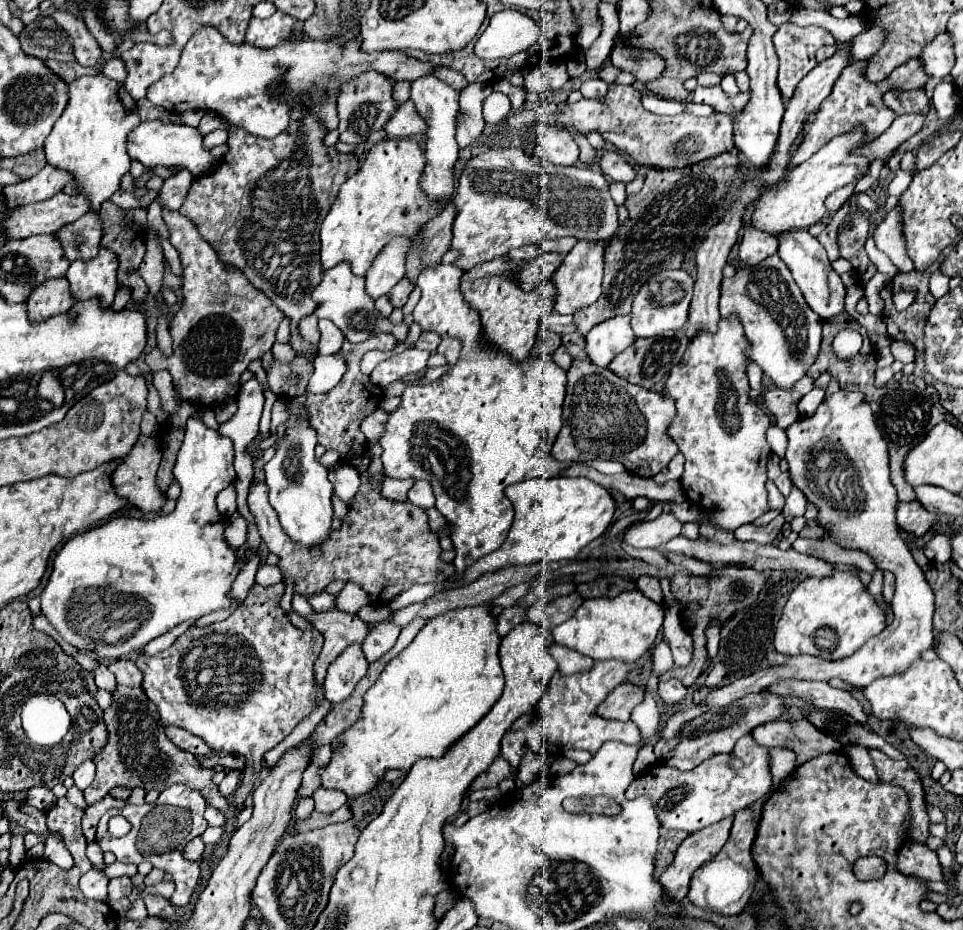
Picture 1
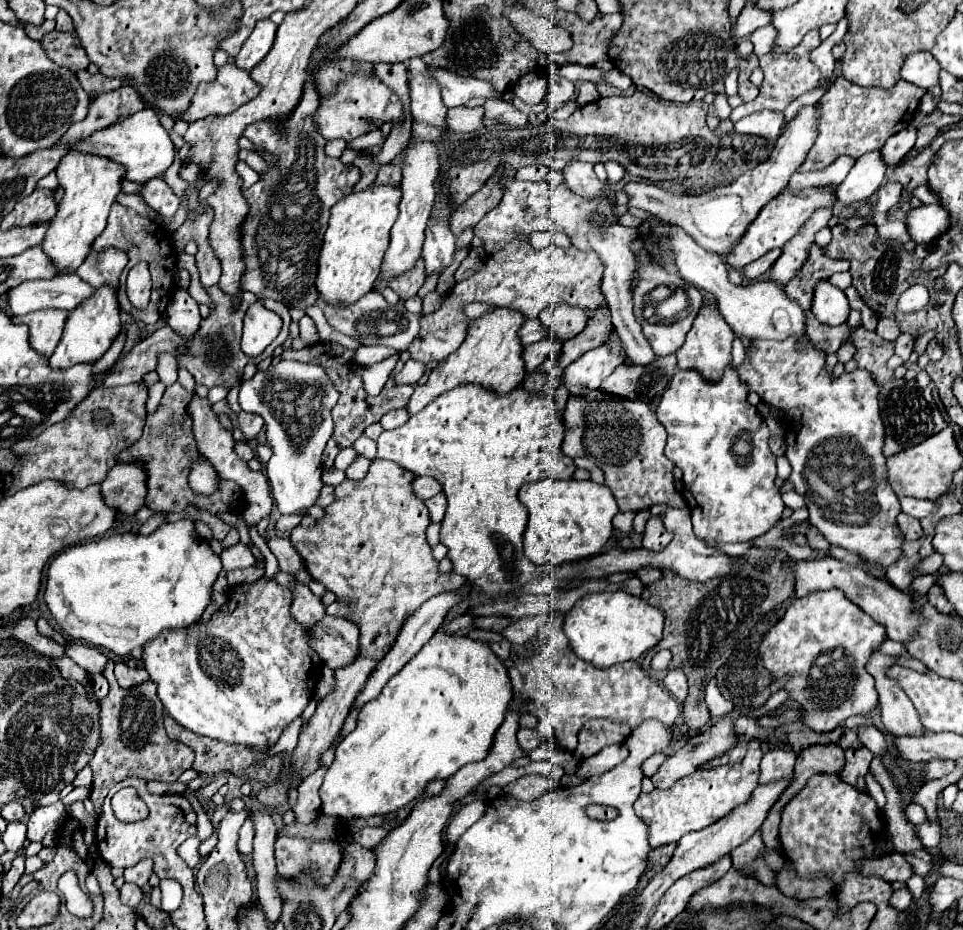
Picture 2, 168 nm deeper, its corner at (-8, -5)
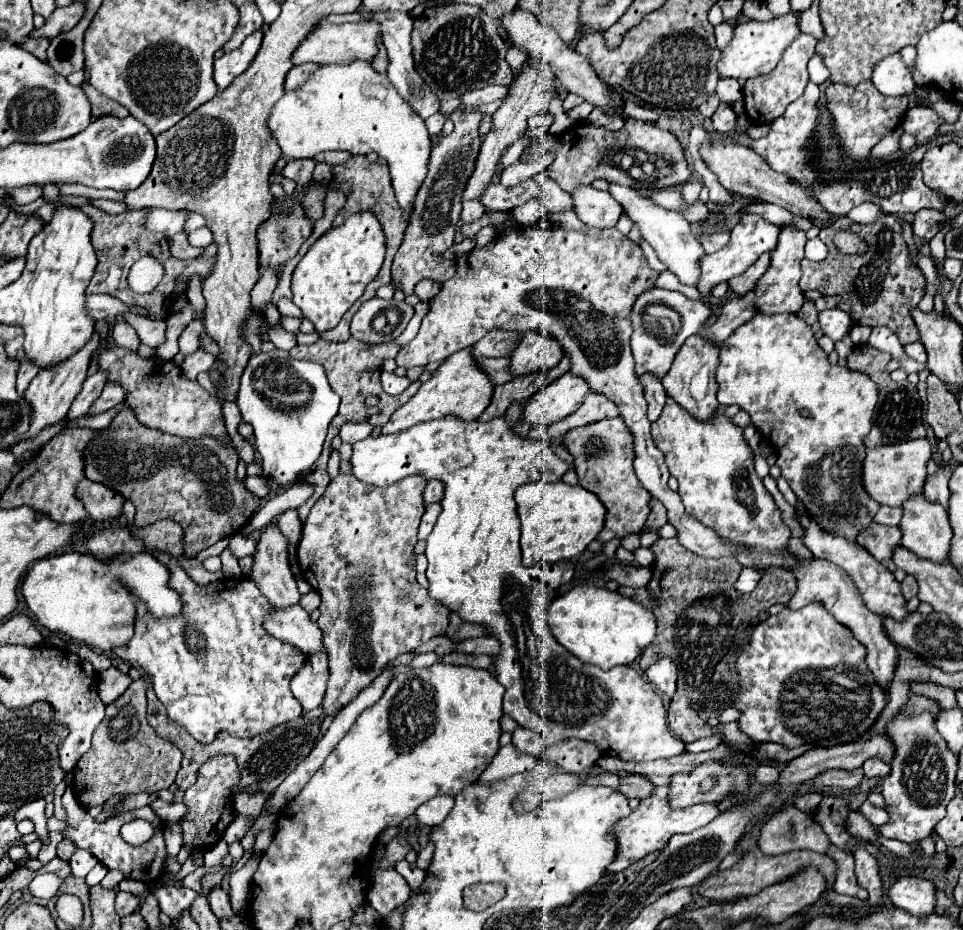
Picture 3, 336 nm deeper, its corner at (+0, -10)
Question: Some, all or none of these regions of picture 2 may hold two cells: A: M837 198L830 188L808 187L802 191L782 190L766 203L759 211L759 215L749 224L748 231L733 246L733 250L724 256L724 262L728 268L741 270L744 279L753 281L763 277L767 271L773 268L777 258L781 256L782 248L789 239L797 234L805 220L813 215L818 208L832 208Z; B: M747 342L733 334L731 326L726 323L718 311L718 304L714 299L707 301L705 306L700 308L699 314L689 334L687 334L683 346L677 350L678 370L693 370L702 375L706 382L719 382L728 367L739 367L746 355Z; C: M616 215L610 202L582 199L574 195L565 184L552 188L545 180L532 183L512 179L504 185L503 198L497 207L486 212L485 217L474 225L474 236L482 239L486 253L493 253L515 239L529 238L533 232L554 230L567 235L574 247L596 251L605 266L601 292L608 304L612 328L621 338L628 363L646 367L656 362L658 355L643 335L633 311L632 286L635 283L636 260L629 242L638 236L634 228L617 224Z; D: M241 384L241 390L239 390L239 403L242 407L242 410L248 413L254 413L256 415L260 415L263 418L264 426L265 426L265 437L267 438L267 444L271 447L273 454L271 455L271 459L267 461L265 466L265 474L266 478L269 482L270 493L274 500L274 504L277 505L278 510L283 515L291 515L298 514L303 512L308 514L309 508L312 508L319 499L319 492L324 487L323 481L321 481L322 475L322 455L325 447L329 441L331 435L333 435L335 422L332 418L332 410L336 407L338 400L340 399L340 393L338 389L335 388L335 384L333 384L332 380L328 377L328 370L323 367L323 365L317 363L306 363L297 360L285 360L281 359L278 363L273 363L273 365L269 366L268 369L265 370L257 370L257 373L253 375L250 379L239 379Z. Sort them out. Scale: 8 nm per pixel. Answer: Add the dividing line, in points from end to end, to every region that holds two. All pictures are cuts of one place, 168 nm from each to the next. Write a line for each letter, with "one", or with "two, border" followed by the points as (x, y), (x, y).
A: two, border (781, 249), (778, 247), (772, 248), (741, 270)
B: two, border (735, 335), (730, 343), (731, 365)
C: one
D: one

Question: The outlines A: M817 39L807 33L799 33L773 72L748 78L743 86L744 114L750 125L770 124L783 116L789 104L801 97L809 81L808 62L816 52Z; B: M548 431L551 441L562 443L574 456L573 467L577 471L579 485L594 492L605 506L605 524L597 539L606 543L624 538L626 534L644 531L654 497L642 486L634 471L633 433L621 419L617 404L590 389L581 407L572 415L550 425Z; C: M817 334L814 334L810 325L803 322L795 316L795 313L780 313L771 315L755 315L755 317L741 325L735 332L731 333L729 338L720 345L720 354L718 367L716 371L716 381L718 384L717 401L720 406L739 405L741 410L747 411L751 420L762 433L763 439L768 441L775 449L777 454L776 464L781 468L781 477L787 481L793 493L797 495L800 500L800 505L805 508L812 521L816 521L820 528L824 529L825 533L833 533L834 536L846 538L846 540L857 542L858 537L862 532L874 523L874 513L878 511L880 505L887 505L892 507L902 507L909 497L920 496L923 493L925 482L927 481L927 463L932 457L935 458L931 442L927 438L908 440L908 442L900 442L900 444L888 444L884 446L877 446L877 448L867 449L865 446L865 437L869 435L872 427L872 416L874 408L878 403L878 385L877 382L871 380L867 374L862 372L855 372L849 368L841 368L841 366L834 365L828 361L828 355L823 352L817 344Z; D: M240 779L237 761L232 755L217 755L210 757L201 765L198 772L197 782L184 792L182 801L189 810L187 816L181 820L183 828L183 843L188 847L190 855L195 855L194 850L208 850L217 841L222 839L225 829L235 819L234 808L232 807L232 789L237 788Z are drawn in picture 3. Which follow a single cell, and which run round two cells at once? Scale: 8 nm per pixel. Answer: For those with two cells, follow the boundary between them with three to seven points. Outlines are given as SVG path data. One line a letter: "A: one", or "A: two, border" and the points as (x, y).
A: one
B: two, border (619, 416), (603, 418), (583, 426), (573, 427), (561, 437), (562, 442)
C: two, border (867, 449), (862, 465), (861, 482), (867, 493), (879, 505)
D: one

